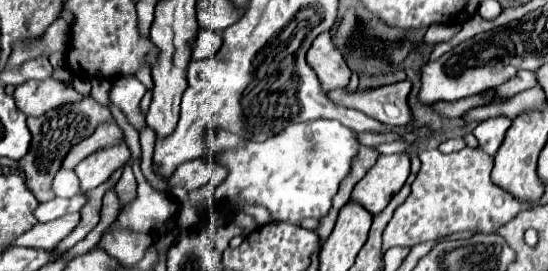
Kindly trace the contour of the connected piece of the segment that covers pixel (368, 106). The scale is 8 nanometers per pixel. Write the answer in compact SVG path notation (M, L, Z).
M405 80L383 86L383 88L373 88L373 90L363 90L363 92L353 92L347 94L347 90L339 92L329 92L329 98L335 104L345 104L349 108L357 108L365 112L367 116L373 116L375 120L381 120L383 124L393 128L395 126L407 126L413 124L413 112L409 108L409 92L411 92L411 82Z

